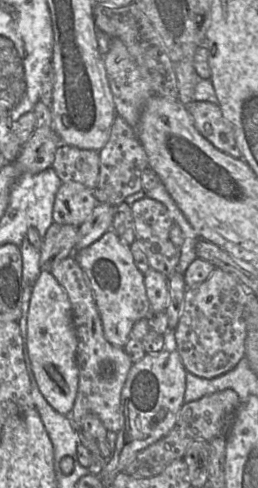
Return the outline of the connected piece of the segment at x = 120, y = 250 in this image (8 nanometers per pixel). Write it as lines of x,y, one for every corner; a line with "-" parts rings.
110,229
89,247
77,250
73,258
90,283
106,339
112,345
124,348
134,324
144,319
151,310
144,274
135,265
130,246

